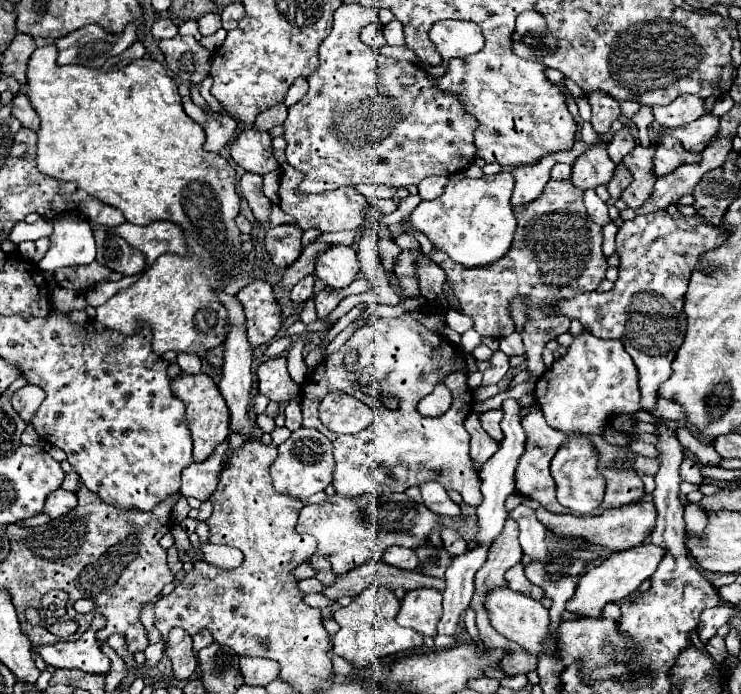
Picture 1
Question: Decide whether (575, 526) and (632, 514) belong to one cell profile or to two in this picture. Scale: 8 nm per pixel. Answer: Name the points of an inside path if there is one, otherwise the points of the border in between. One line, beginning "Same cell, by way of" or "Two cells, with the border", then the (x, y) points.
Same cell, by way of (603, 526)

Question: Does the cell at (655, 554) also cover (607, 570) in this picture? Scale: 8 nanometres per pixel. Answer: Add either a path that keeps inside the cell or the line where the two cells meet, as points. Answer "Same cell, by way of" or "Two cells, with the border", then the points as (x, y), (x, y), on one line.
Same cell, by way of (633, 566)

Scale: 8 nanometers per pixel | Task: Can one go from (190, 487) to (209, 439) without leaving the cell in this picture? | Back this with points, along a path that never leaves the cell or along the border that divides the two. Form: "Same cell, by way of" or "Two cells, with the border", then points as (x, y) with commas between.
Two cells, with the border (193, 462), (205, 461), (214, 453), (218, 445), (226, 440)

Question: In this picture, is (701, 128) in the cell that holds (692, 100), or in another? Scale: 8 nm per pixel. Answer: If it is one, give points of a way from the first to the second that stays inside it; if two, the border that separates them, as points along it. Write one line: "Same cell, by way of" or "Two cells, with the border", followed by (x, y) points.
Two cells, with the border (659, 124), (670, 129), (680, 128), (681, 126), (688, 125), (688, 123), (692, 123), (692, 121), (696, 121), (696, 119), (707, 113)

